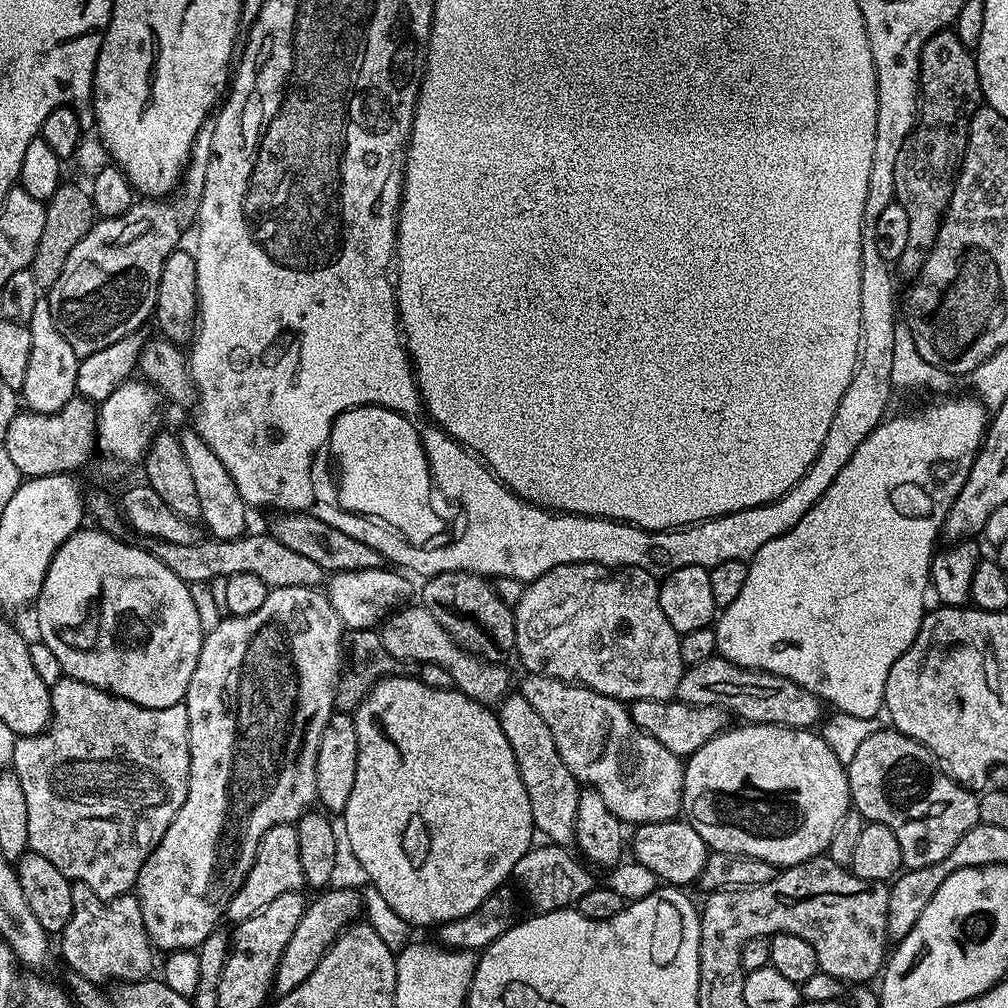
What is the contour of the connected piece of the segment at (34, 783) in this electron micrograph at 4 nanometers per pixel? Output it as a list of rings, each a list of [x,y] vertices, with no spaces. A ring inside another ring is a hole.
[[[61,678],[57,684],[51,685],[50,691],[51,722],[39,736],[21,736],[17,739],[10,765],[11,771],[18,774],[18,782],[22,782],[22,794],[26,794],[28,847],[31,851],[42,854],[42,858],[54,862],[54,866],[62,870],[66,879],[90,886],[90,890],[94,890],[94,894],[98,894],[104,900],[113,900],[115,896],[127,896],[135,889],[136,879],[146,858],[156,849],[170,822],[174,822],[174,814],[178,814],[182,802],[186,802],[190,778],[190,730],[186,706],[183,702],[165,708],[138,706],[126,698],[115,696],[113,692],[103,692],[101,688],[71,678]]]

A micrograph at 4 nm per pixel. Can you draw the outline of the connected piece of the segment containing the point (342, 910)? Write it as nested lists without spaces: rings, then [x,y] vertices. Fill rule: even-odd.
[[[329,887],[321,891],[316,901],[309,903],[302,914],[302,922],[294,929],[290,942],[286,942],[286,950],[282,952],[280,966],[276,971],[276,983],[274,985],[277,993],[283,994],[294,990],[318,966],[318,962],[323,958],[324,953],[336,940],[336,937],[353,923],[362,912],[362,896],[359,891],[352,888]]]

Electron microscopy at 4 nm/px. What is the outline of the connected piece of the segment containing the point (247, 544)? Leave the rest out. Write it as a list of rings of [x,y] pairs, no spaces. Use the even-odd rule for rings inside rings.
[[[245,534],[236,540],[200,538],[195,544],[148,540],[146,547],[169,570],[174,570],[174,574],[178,574],[178,578],[182,578],[187,585],[208,584],[213,582],[212,580],[218,579],[219,581],[221,578],[243,572],[258,574],[258,578],[262,578],[262,582],[266,582],[269,589],[285,588],[286,586],[319,589],[326,580],[324,568],[318,566],[318,562],[313,562],[311,558],[290,550],[290,546],[282,546],[282,542],[278,542],[271,534],[265,534],[265,536]]]

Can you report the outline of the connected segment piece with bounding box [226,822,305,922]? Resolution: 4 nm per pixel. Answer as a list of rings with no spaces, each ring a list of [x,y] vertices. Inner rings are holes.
[[[273,823],[273,828],[264,832],[264,837],[259,837],[254,848],[254,859],[248,865],[248,874],[239,881],[236,892],[232,896],[226,909],[227,919],[239,922],[261,912],[267,904],[274,902],[278,894],[299,892],[305,887],[302,874],[302,862],[298,862],[298,842],[296,829],[292,824]]]

